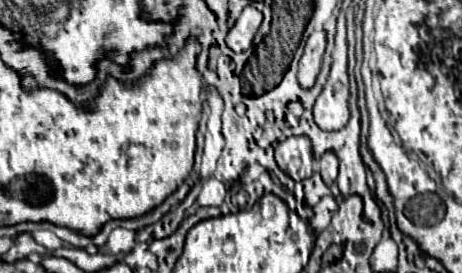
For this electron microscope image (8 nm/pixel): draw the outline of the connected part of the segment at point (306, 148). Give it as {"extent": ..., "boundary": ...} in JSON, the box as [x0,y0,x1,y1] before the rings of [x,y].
{"extent":[274,136,312,182],"boundary":[[[290,136],[280,142],[274,150],[278,168],[288,174],[294,182],[312,176],[312,146],[306,136]]]}

